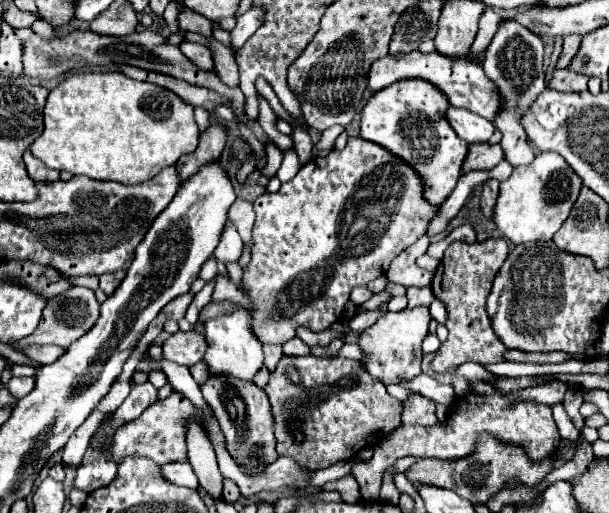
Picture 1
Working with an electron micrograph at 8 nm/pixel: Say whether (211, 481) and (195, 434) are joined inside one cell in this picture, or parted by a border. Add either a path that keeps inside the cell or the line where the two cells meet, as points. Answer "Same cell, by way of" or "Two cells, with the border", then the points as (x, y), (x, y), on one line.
Same cell, by way of (202, 458)

